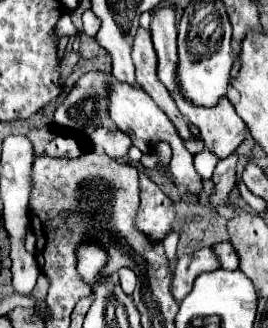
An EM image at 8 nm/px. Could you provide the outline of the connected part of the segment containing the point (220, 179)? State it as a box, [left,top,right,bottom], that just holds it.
[210,152,238,210]

